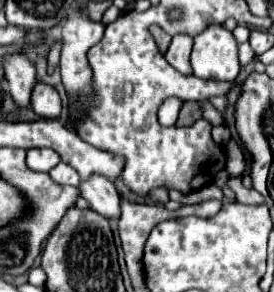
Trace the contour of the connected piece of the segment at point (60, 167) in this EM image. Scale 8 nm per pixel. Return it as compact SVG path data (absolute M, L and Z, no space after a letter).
M59 162L59 164L49 172L49 176L51 176L57 184L71 184L71 186L77 186L77 184L79 184L79 174L77 174L71 166L67 166L65 162Z

